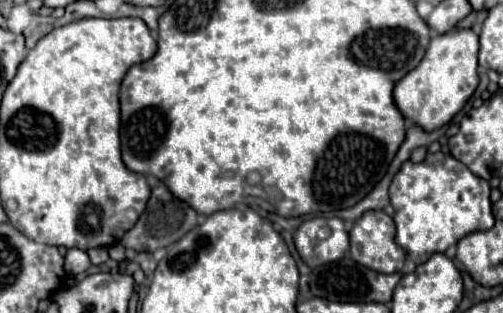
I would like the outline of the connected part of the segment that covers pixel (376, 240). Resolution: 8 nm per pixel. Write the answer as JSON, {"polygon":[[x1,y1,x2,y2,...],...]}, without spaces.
{"polygon":[[384,211,364,213,350,229,352,259,380,273,400,271,404,267,406,253,396,245,394,233,394,221]]}

